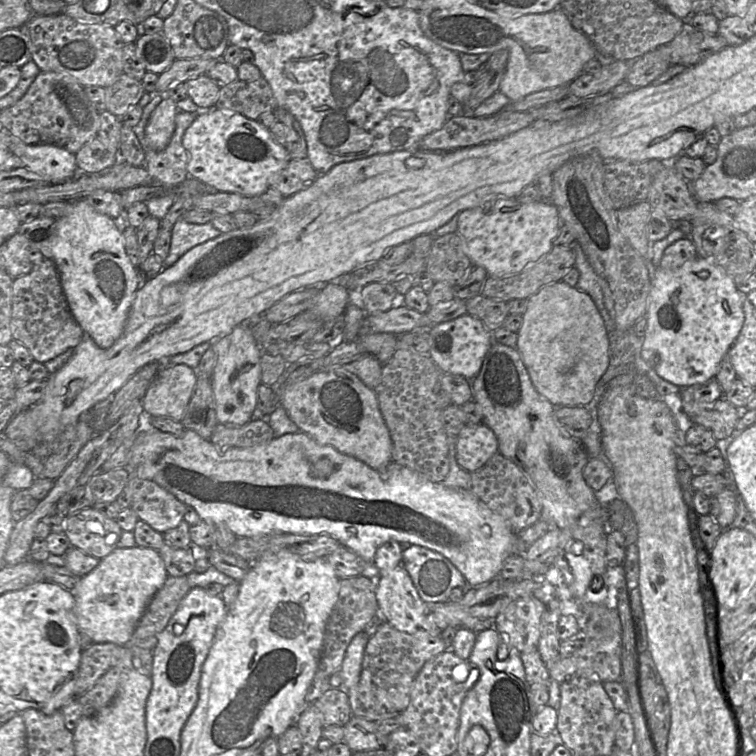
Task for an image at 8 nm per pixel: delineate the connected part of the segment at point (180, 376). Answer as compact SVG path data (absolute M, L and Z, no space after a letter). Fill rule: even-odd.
M185 364L162 366L149 386L142 405L151 416L181 422L197 383L197 371Z

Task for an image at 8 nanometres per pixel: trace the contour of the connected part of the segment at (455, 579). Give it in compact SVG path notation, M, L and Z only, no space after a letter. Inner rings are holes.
M406 542L400 544L404 550L402 565L424 602L449 601L456 587L462 587L464 594L476 588L440 553Z

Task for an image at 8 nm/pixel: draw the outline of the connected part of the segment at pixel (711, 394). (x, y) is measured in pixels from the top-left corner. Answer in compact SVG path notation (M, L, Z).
M716 378L705 383L696 384L682 391L682 404L686 415L694 418L700 410L723 397L723 391Z

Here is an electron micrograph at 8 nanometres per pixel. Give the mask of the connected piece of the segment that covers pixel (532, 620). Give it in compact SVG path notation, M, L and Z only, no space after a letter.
M533 595L510 603L495 620L500 642L512 644L520 653L538 649L544 604Z

